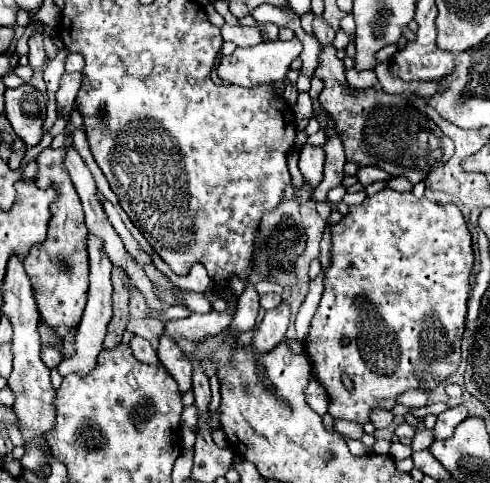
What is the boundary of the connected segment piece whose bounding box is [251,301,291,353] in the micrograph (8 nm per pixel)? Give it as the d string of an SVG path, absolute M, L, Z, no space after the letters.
M281 301L281 305L277 309L267 311L251 345L257 347L257 351L261 351L261 353L271 351L279 341L285 339L285 331L289 327L289 317L291 317L289 303Z

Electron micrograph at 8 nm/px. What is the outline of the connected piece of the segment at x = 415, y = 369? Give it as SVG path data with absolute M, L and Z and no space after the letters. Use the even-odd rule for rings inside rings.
M381 189L379 193L367 197L361 205L349 207L349 213L331 227L331 265L325 271L323 277L323 297L319 303L319 309L311 321L311 331L305 339L305 349L311 359L311 369L315 379L325 387L329 395L329 415L355 421L355 423L367 423L369 421L369 411L373 407L381 409L391 409L395 407L395 397L405 393L407 389L427 389L433 391L441 381L445 381L451 373L457 371L459 367L459 355L461 355L461 337L465 331L465 315L467 315L467 299L469 299L469 277L473 271L473 247L471 247L471 233L465 225L465 217L459 211L457 205L453 203L435 203L429 201L427 197L417 199L413 193L397 193L391 189ZM347 337L349 345L343 347L341 339ZM341 377L349 377L353 381L353 389L349 391Z

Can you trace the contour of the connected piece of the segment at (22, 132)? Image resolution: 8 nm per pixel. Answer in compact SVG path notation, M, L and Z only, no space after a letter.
M23 83L17 89L5 89L5 115L27 147L33 147L41 141L45 97L33 85Z

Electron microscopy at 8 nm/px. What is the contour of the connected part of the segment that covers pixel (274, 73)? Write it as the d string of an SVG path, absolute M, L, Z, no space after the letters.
M293 37L291 41L267 41L267 43L259 43L253 47L237 47L233 51L233 55L229 57L221 57L219 65L217 65L217 75L225 81L225 83L233 83L233 85L241 85L241 87L255 87L255 85L263 85L263 83L273 83L273 81L281 81L293 59L297 59L303 51L303 43L299 37Z

